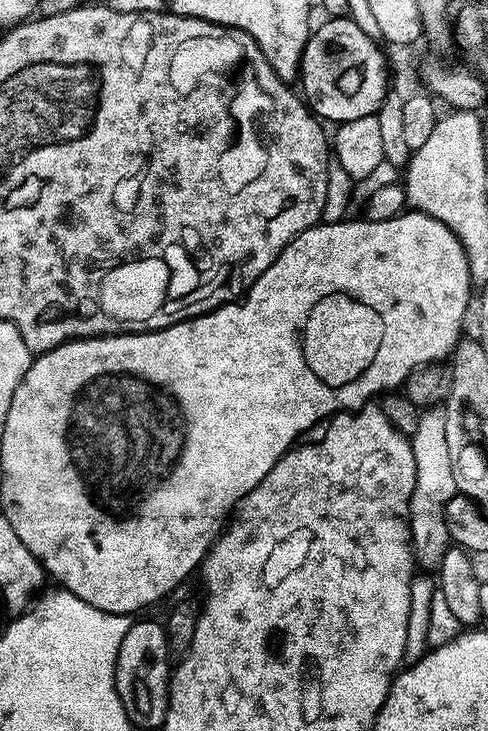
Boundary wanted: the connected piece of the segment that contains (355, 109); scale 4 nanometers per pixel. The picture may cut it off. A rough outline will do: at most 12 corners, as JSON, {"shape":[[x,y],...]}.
{"shape":[[348,16],[309,35],[303,99],[336,126],[377,115],[381,45]]}

